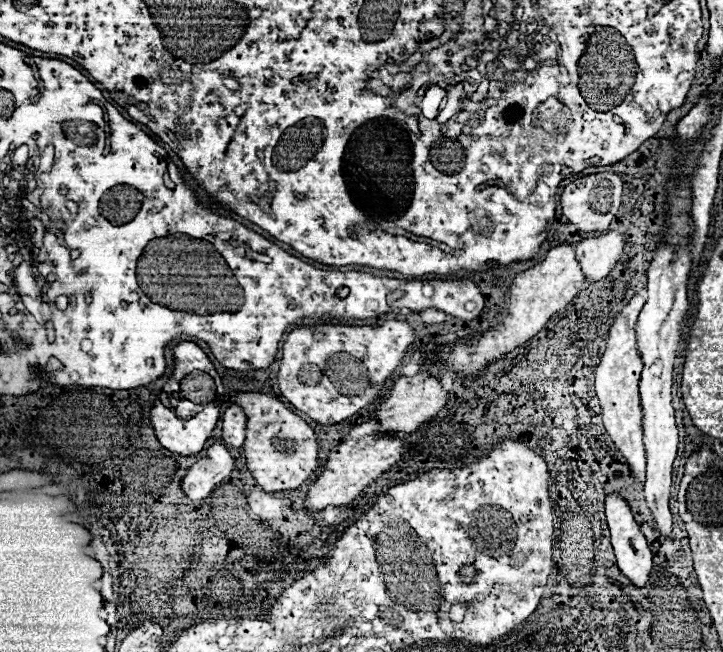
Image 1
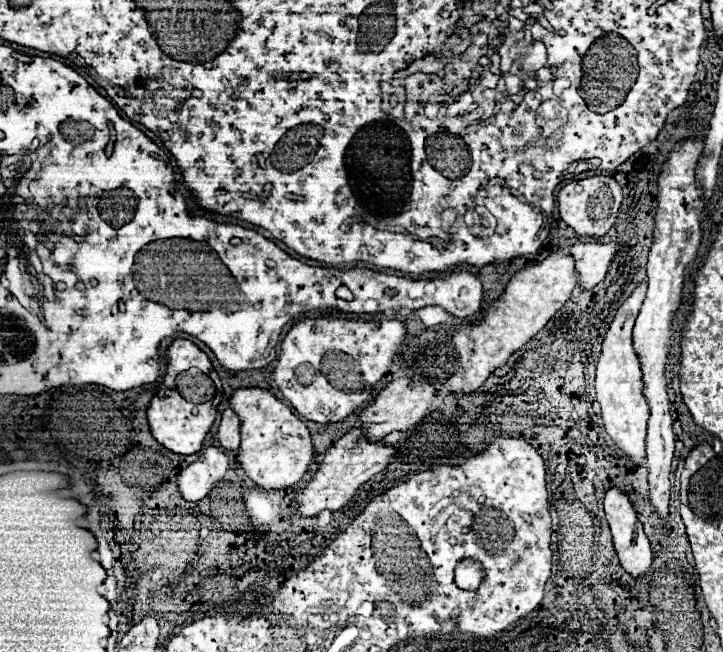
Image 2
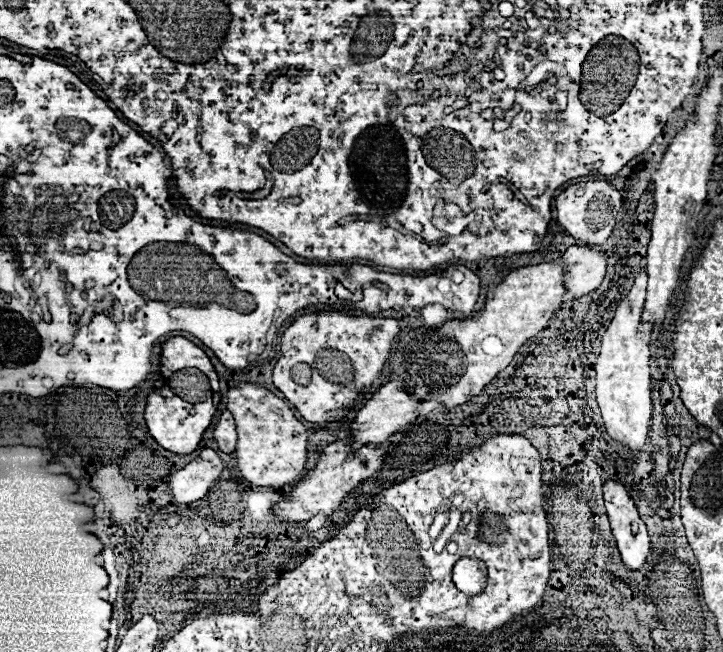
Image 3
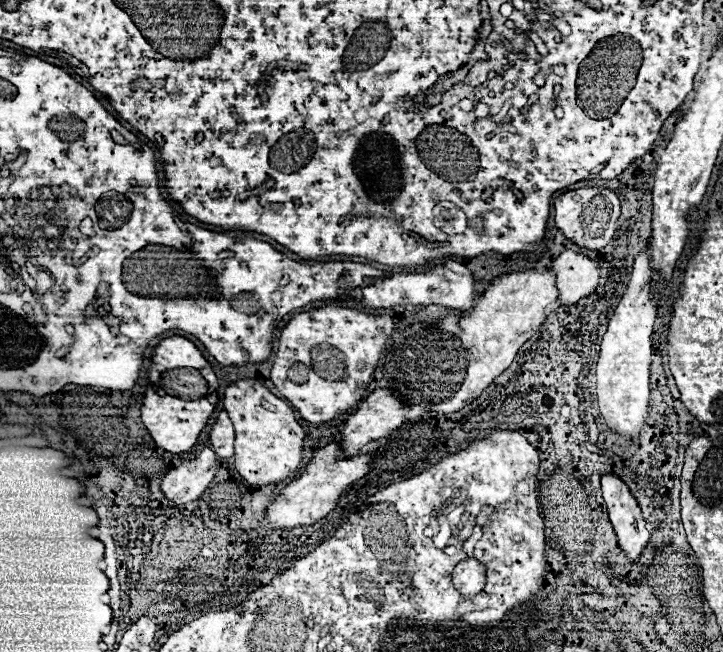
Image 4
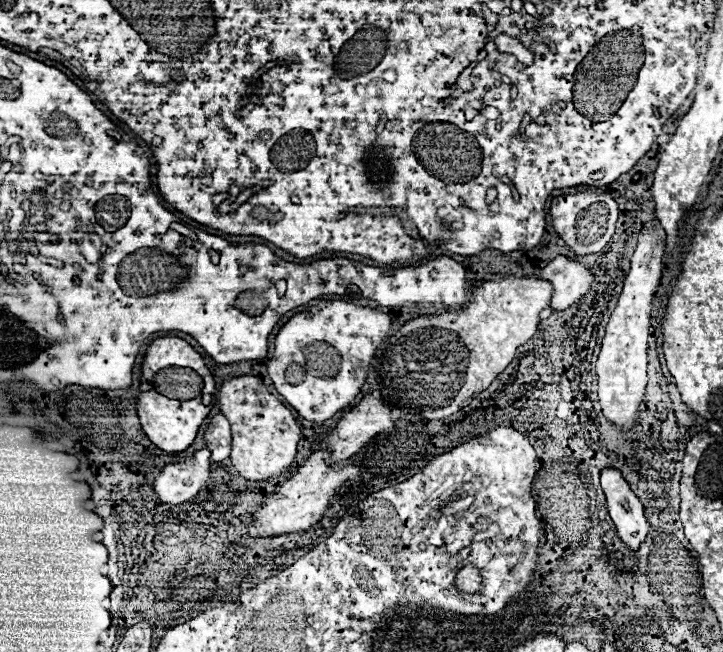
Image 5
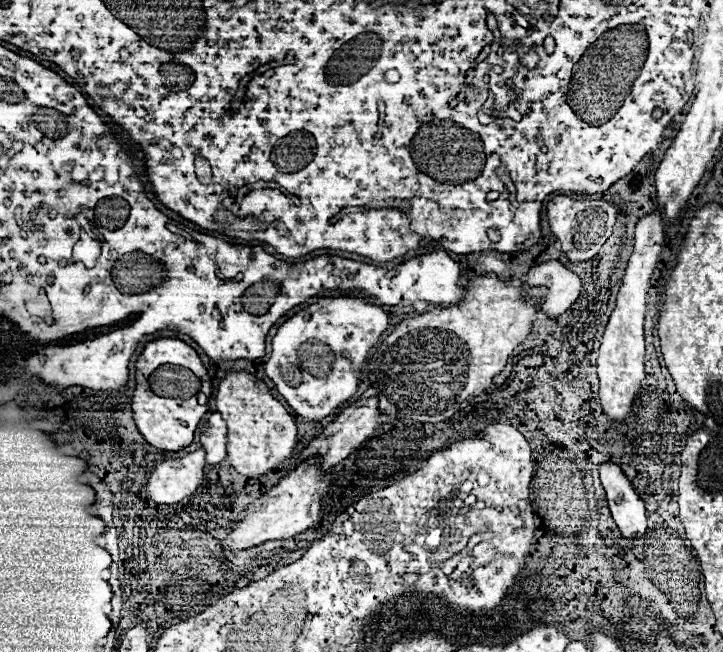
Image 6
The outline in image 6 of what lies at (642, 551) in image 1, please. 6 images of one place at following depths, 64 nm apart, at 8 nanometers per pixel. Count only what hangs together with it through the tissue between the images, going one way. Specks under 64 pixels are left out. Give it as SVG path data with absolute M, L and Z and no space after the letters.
M606 462L600 466L600 480L608 496L612 518L620 528L622 536L628 540L636 536L644 536L648 528L644 502L640 500L630 480L624 476L624 472L616 464Z

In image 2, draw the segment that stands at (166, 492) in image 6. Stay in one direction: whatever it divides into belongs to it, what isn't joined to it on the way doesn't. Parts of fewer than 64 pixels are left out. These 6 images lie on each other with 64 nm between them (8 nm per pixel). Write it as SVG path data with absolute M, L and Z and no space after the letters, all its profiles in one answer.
M218 446L206 448L200 460L192 462L178 476L178 490L182 498L188 502L198 502L206 498L214 484L218 484L224 478L226 470L230 470L230 462L224 450Z

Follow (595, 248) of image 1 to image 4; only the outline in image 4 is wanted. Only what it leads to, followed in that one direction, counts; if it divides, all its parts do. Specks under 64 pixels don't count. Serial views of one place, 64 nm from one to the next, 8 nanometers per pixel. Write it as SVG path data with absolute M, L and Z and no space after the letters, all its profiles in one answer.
M576 250L562 252L550 268L556 272L556 286L560 290L558 302L564 306L592 294L600 282L598 262Z

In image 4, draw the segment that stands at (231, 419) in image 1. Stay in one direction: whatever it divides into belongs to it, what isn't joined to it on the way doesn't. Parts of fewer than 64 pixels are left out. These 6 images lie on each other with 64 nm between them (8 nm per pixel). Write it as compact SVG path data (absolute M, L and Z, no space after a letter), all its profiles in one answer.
M224 410L218 414L210 430L210 444L218 458L230 458L234 454L234 428Z

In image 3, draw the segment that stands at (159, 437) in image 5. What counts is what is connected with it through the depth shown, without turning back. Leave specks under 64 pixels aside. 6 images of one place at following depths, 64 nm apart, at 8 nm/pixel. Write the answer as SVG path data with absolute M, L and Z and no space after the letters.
M152 392L148 396L148 404L144 410L144 418L146 418L148 430L154 436L154 440L162 448L174 454L192 454L198 448L202 434L210 426L214 414L216 414L216 408L212 402L190 404L190 402L182 402L178 396L162 396L158 392Z

